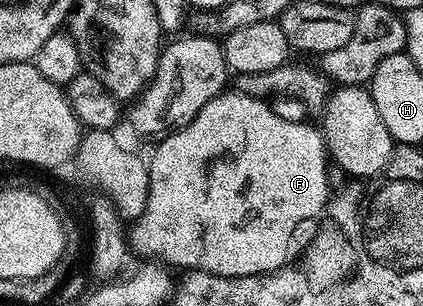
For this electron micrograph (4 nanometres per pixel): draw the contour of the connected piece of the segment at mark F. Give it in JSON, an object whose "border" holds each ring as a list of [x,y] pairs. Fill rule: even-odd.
{"border":[[[224,91],[215,97],[185,127],[174,130],[158,142],[159,153],[149,157],[149,195],[147,206],[140,217],[134,218],[132,227],[129,229],[129,248],[132,254],[143,256],[143,259],[158,259],[164,266],[180,265],[180,270],[190,271],[200,269],[206,273],[212,273],[218,277],[252,277],[258,273],[271,273],[274,269],[281,269],[288,264],[287,252],[291,249],[291,236],[295,228],[302,221],[311,221],[315,216],[318,218],[324,212],[323,204],[327,201],[329,188],[326,179],[326,167],[329,160],[327,146],[323,144],[323,135],[318,128],[311,125],[298,125],[279,113],[270,109],[266,100],[250,97],[248,93],[238,91]]]}

